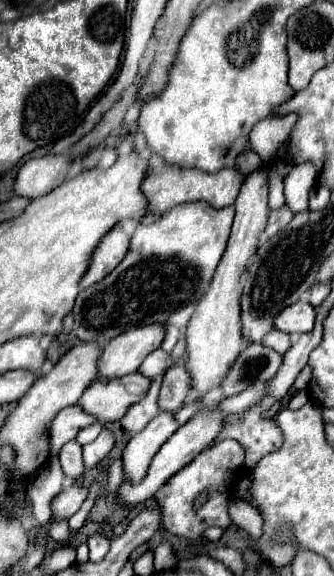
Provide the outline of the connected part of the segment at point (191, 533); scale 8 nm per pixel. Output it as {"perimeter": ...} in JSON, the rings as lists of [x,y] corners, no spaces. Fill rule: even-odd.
{"perimeter":[[[226,439],[216,443],[212,449],[202,451],[190,465],[186,465],[184,469],[180,469],[170,481],[168,485],[164,485],[158,493],[156,499],[160,501],[162,507],[162,517],[164,517],[164,529],[168,529],[170,533],[184,537],[188,541],[196,541],[204,535],[206,527],[222,527],[228,529],[232,525],[232,519],[228,515],[228,493],[218,493],[216,497],[208,497],[208,501],[204,501],[200,507],[196,507],[196,497],[200,493],[204,493],[204,489],[214,489],[216,485],[224,485],[224,481],[228,481],[228,477],[232,477],[232,485],[240,473],[244,465],[244,447],[238,441]]]}

